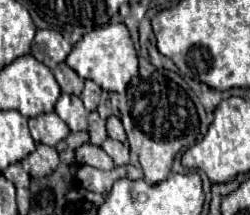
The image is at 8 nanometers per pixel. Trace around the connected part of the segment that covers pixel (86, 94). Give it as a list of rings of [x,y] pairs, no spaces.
[[[85,80],[85,90],[81,94],[83,98],[83,104],[89,112],[97,110],[97,104],[99,104],[99,94],[101,94],[101,88],[93,82],[93,80]]]

